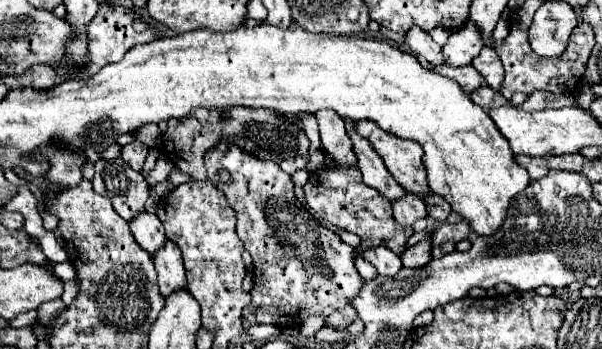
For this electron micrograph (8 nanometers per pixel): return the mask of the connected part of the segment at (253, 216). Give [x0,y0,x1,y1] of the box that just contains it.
[205,143,365,331]

